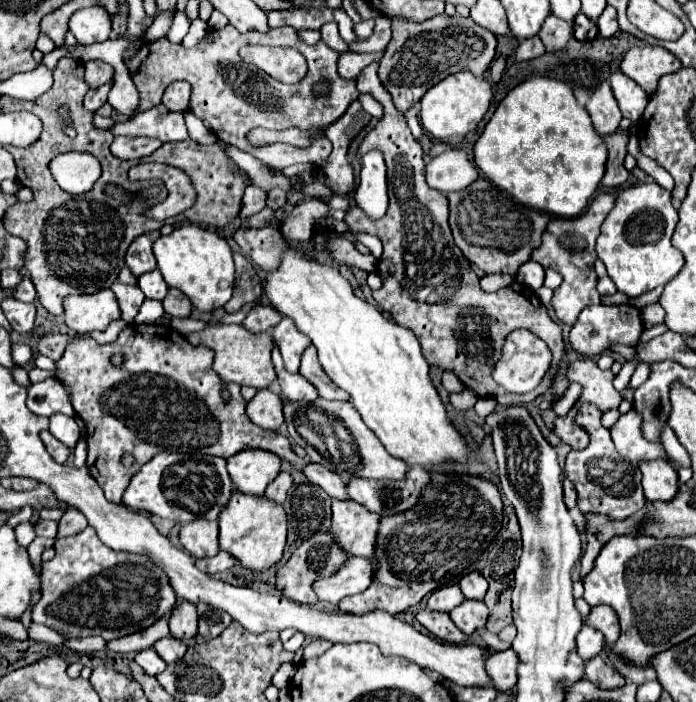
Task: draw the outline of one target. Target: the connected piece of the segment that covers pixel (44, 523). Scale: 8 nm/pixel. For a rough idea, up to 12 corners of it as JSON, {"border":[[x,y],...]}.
{"border":[[52,520],[34,524],[36,536],[56,538],[58,524]]}

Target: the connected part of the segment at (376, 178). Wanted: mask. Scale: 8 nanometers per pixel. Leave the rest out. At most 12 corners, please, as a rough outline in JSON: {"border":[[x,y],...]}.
{"border":[[382,152],[362,158],[354,200],[370,218],[388,208]]}

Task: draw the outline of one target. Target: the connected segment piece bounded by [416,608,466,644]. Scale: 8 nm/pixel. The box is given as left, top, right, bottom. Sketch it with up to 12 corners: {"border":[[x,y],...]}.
{"border":[[420,610],[416,620],[440,640],[464,644],[456,624],[444,612]]}

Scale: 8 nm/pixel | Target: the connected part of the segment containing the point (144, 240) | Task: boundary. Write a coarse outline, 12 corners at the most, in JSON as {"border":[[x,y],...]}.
{"border":[[158,230],[138,236],[128,252],[126,266],[134,276],[156,268],[152,244]]}

